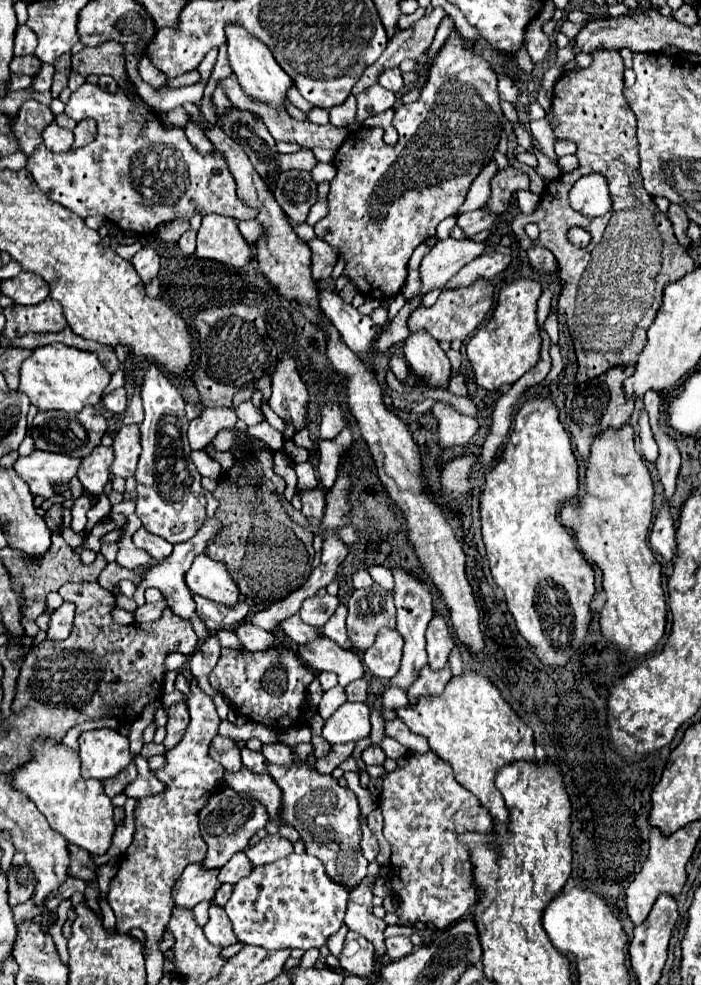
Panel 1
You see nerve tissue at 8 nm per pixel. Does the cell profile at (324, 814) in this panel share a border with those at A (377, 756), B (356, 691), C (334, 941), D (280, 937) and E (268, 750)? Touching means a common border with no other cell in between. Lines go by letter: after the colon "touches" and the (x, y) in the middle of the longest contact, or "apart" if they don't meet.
A: apart
B: apart
C: apart
D: touches (324, 871)
E: touches (283, 764)

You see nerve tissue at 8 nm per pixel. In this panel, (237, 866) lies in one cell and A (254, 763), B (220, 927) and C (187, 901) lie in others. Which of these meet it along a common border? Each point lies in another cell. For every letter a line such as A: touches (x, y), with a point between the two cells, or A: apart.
A: apart
B: apart
C: touches (217, 876)

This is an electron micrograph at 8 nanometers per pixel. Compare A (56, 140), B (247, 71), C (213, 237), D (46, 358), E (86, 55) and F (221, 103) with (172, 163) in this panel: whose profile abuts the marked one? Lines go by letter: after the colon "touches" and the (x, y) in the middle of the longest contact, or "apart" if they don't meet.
A: touches (53, 151)
B: apart
C: touches (221, 214)
D: apart
E: touches (128, 95)
F: apart

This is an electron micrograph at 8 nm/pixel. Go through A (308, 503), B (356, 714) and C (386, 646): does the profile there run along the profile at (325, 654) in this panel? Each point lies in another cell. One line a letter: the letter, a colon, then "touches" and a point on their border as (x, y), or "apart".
A: apart
B: apart
C: touches (364, 666)

